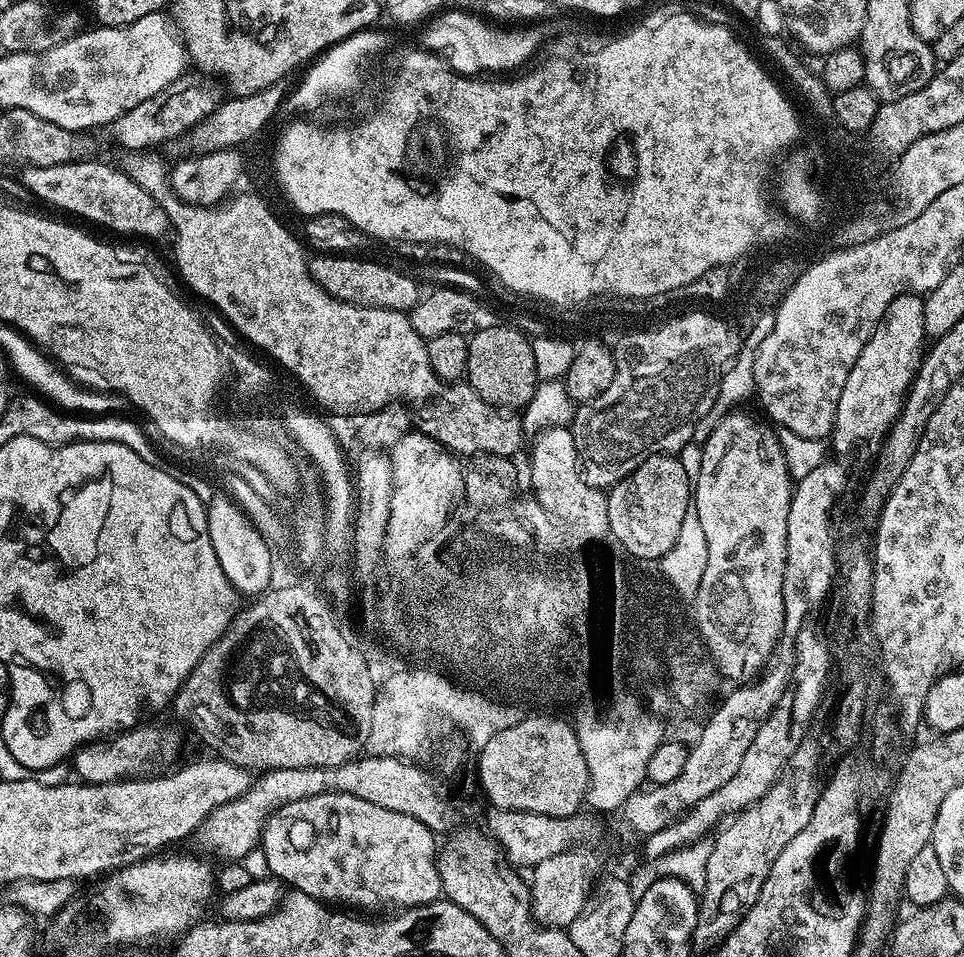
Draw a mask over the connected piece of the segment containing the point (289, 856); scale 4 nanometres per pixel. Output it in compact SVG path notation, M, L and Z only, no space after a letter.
M332 792L332 844L292 844L288 836L292 836L292 832L296 832L296 828L304 824L304 820L296 820L296 816L308 816L308 812L316 812L316 808L308 808L308 804L300 808L299 802L290 802L276 809L264 823L262 847L270 873L275 879L291 886L295 891L310 894L321 902L335 902L352 910L365 908L368 911L365 913L368 914L383 913L380 912L383 908L417 908L419 904L429 904L441 899L438 840L429 828L418 822L418 818L386 810L386 806L362 802L362 798L354 798L345 792Z

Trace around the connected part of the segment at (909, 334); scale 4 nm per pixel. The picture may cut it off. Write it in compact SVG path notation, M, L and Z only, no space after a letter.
M916 294L895 296L884 317L876 323L866 346L862 346L862 354L858 354L858 362L854 362L850 378L846 378L846 386L842 386L842 398L838 398L830 437L830 444L838 451L848 452L859 444L875 445L888 435L922 359L919 347L924 337L923 299Z

